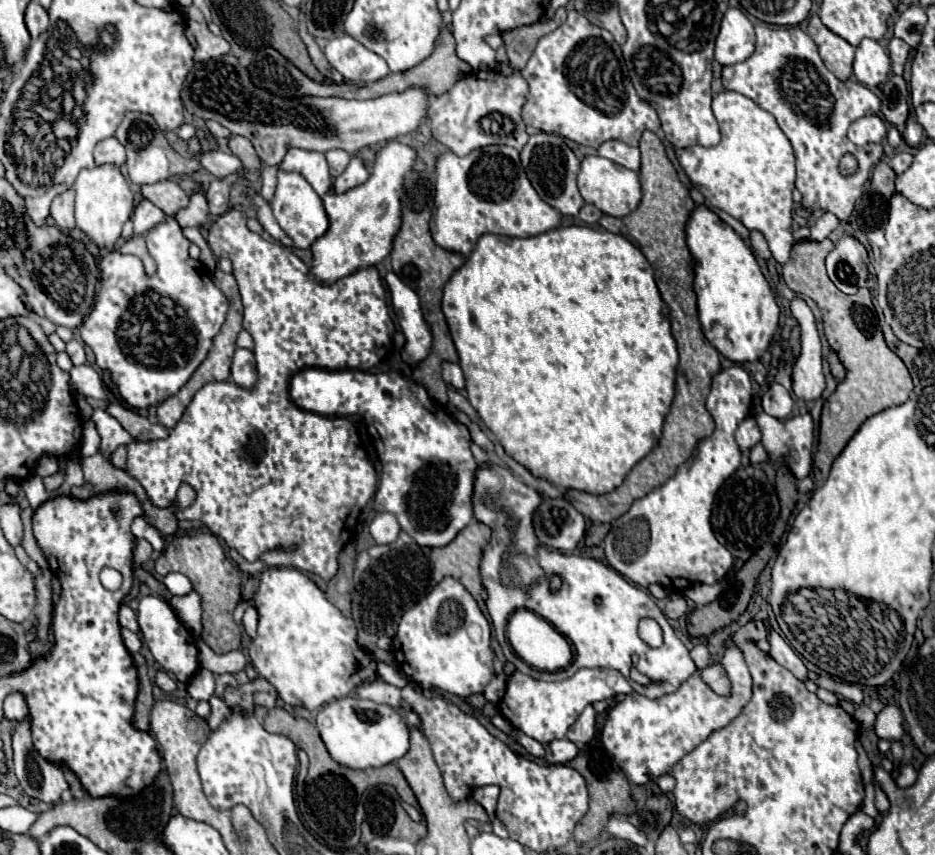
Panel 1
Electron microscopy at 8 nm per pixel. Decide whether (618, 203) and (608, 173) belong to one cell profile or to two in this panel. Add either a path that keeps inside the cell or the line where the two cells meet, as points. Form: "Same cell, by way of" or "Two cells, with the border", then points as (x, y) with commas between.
Same cell, by way of (612, 188)

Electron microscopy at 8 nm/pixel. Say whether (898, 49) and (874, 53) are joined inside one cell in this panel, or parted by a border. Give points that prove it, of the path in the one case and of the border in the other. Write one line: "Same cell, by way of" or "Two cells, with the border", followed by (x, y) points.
Two cells, with the border (886, 47), (888, 56), (890, 56), (891, 58), (891, 73)

